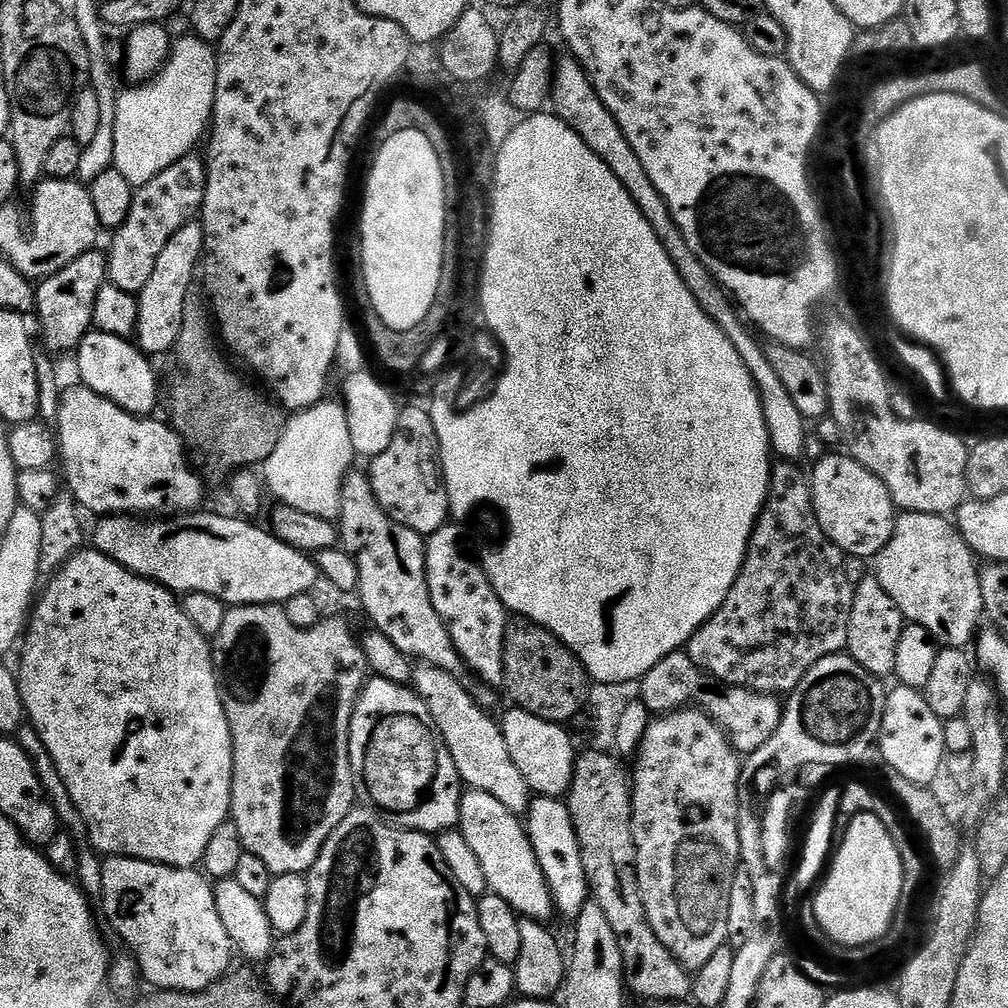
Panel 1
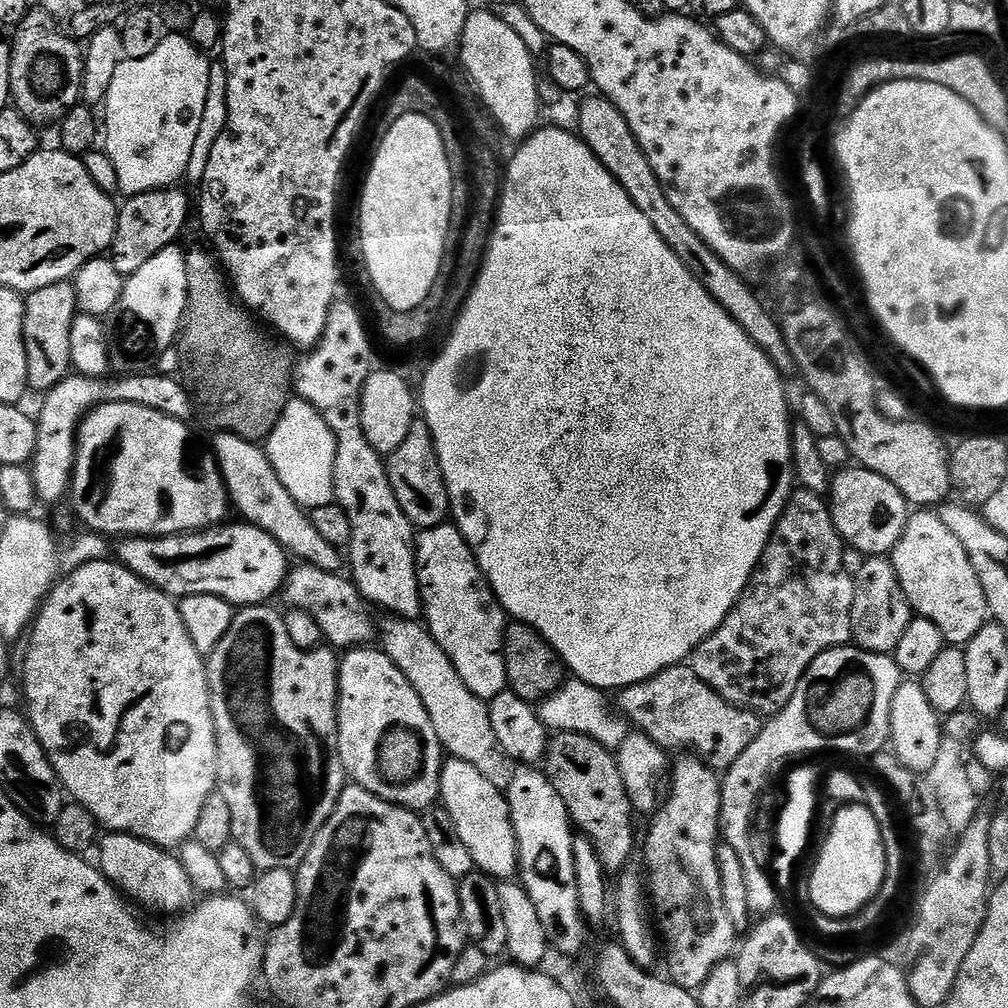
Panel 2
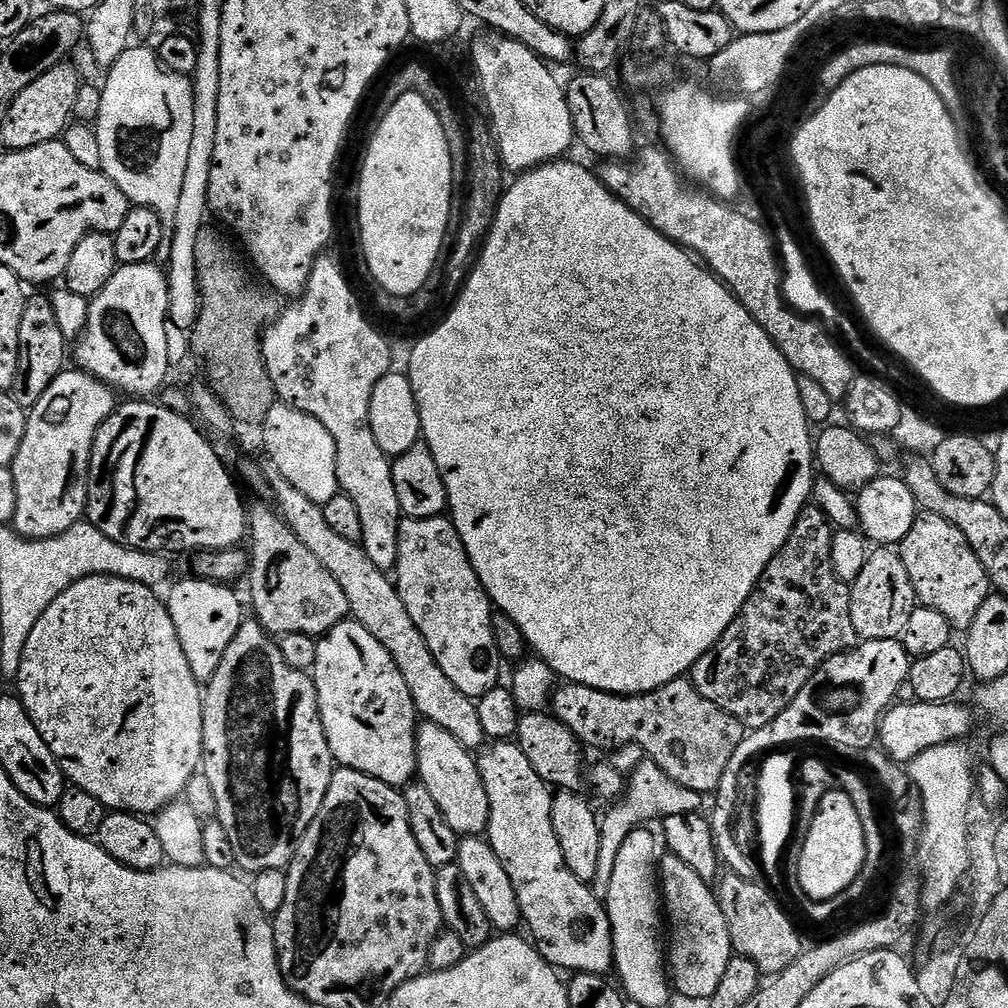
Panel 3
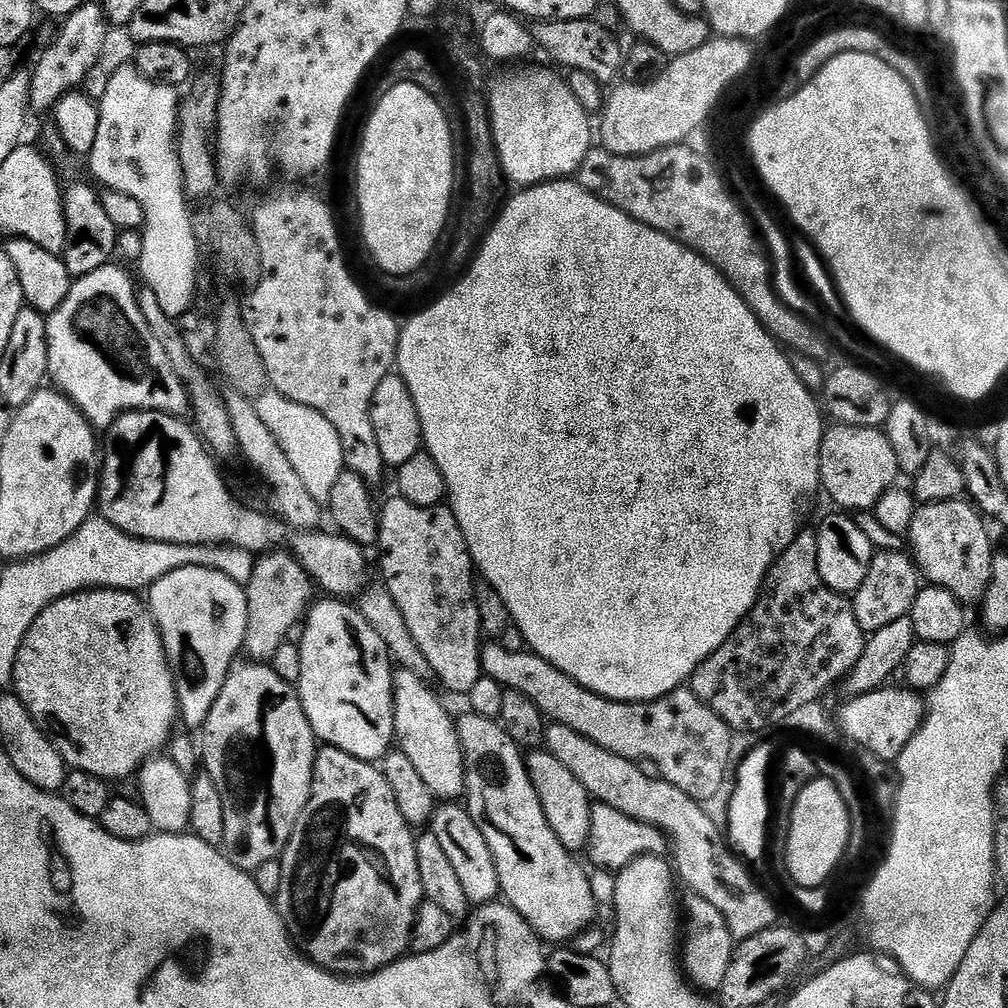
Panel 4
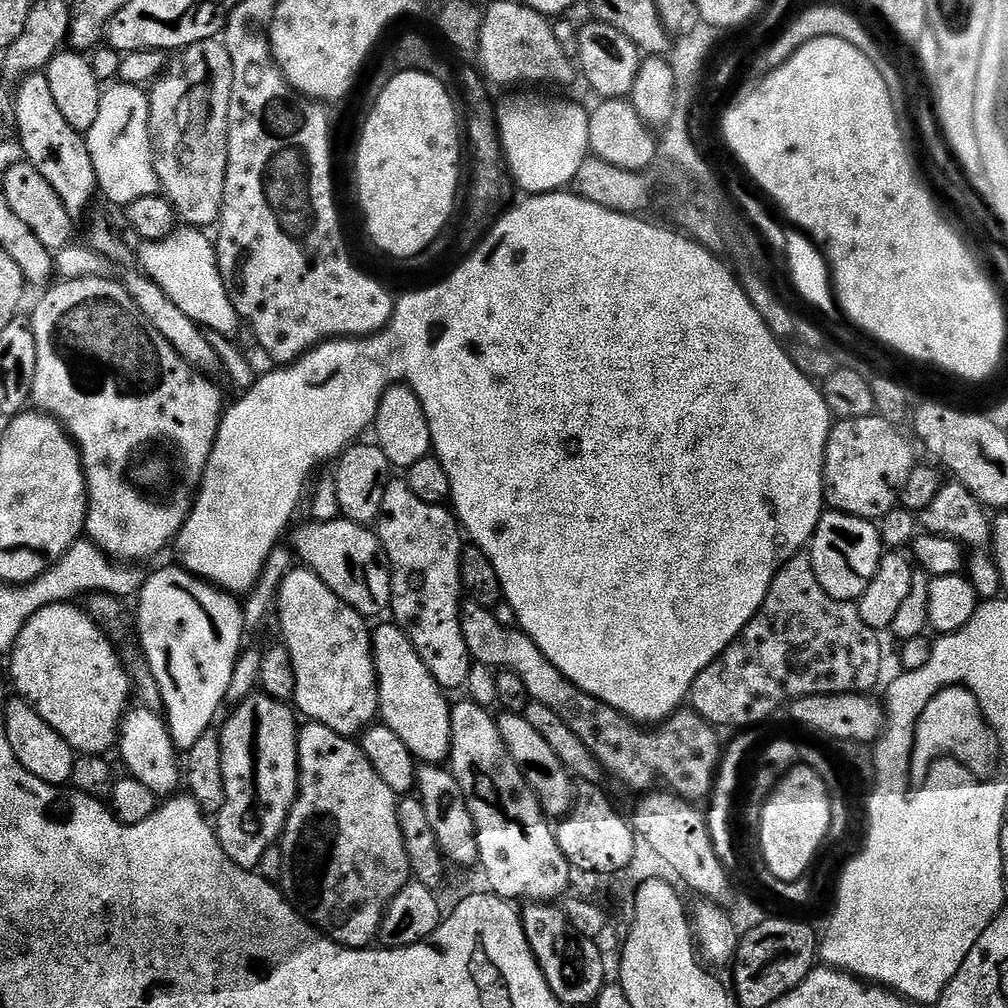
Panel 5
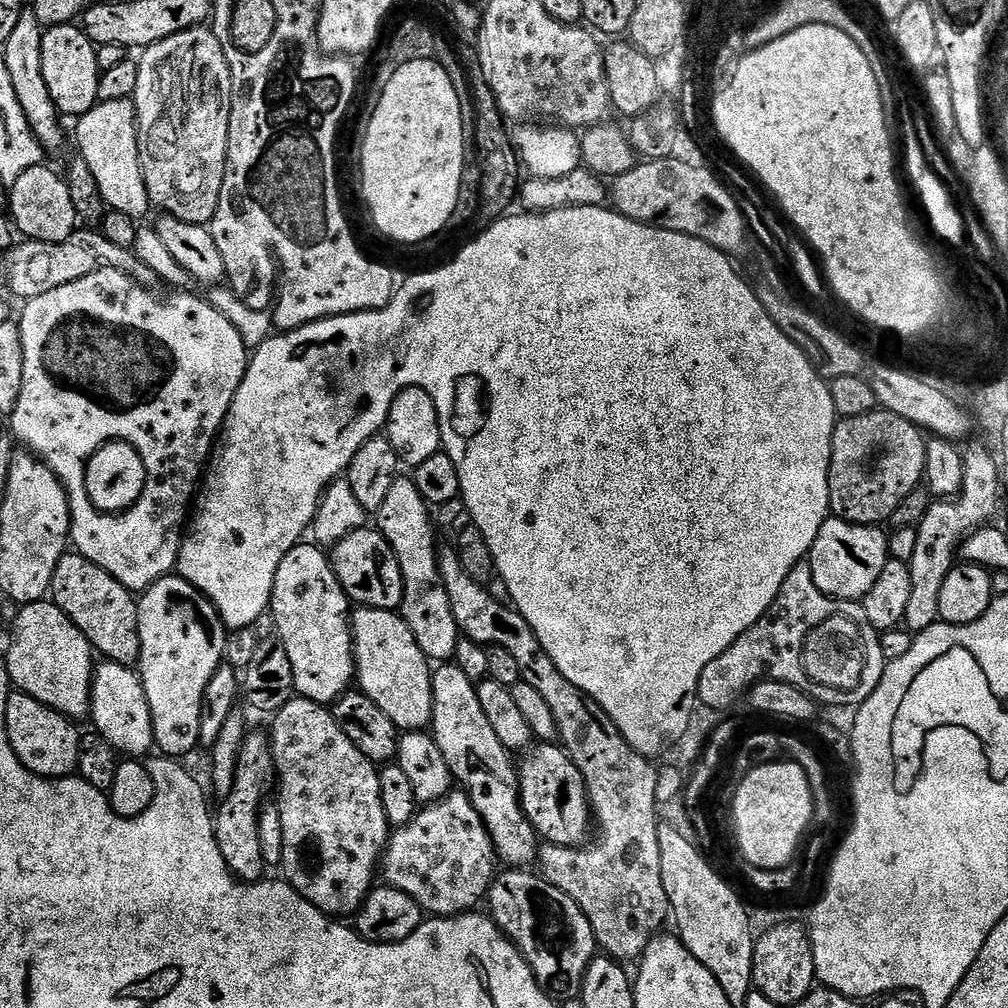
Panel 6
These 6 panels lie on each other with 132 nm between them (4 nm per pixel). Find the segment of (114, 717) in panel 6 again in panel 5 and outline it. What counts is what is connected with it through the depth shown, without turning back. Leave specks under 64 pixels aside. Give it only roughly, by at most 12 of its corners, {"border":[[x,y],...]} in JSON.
{"border":[[125,712],[127,775],[157,798],[181,787],[178,749],[161,715]]}

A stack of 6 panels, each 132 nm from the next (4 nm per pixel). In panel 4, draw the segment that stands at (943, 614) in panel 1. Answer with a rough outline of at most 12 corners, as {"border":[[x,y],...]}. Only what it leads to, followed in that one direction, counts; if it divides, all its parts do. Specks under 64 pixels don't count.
{"border":[[967,499],[920,504],[906,539],[921,577],[979,605],[994,555]]}

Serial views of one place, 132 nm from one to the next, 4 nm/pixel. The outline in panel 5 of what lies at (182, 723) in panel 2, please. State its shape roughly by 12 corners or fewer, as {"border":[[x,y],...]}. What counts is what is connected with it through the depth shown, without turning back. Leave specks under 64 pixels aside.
{"border":[[83,607],[22,626],[12,684],[81,756],[117,747],[133,685]]}

